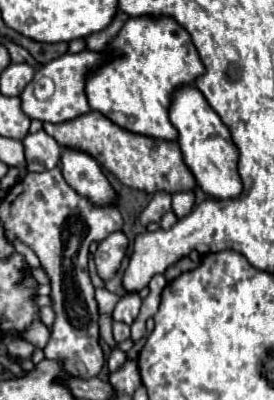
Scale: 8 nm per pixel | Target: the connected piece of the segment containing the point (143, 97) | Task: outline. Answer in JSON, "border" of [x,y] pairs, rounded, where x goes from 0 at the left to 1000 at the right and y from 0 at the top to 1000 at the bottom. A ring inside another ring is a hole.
{"border":[[[474,43],[431,78],[423,98],[380,123],[394,148],[314,193],[321,263],[387,288],[460,328],[642,348],[650,328],[613,298],[628,233],[679,208],[708,208],[745,183],[701,93],[628,43]]]}

